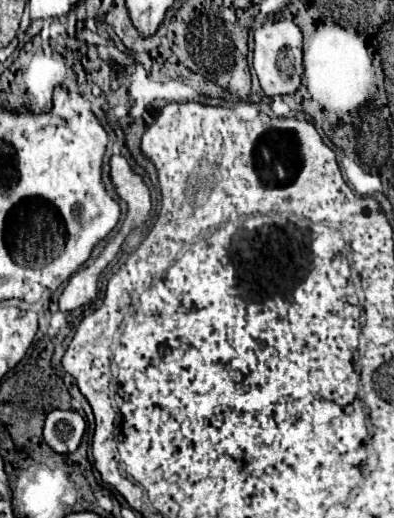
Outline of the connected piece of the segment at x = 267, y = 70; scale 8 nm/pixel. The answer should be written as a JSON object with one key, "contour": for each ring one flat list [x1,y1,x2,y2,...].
{"contour":[[289,19,267,21,261,31,255,31,255,53,253,53,253,69,259,77,261,89,267,97,275,95,291,95,301,87,303,77,303,51,301,51,301,31]]}

